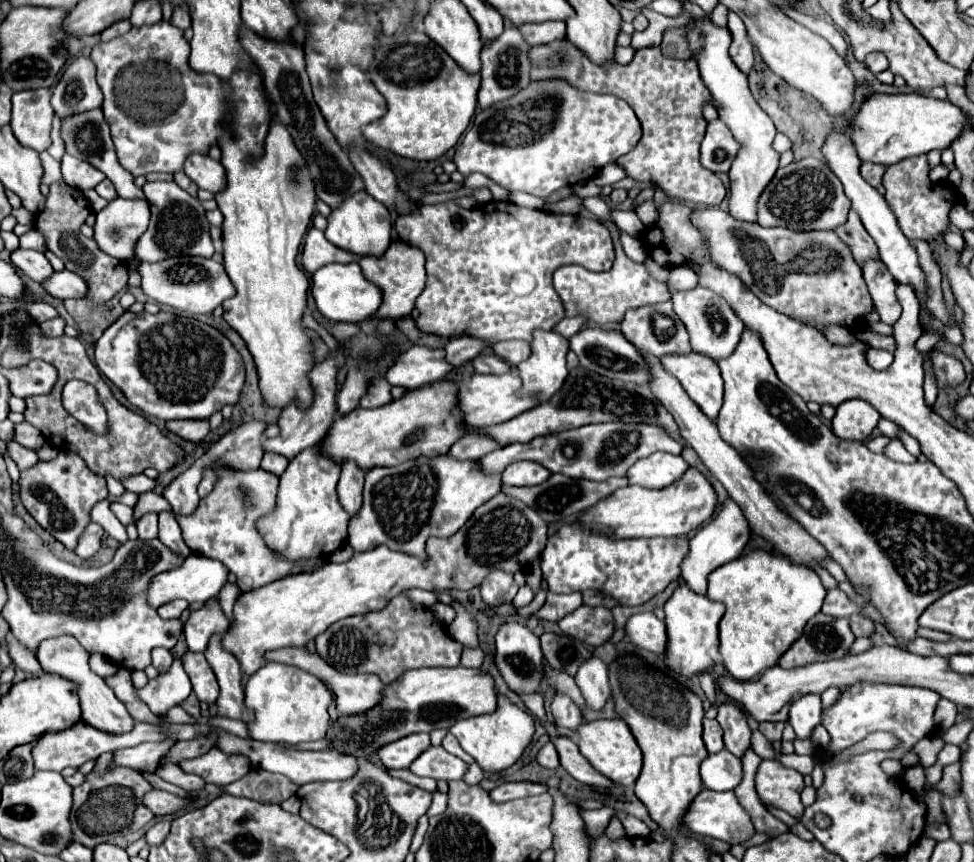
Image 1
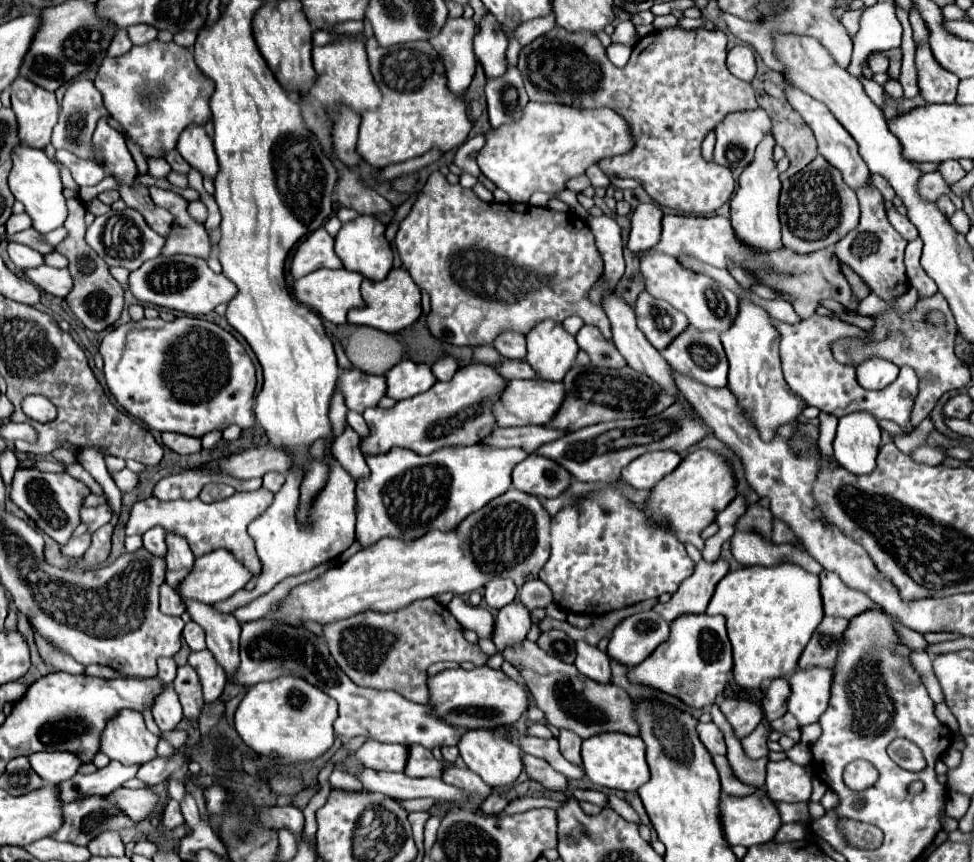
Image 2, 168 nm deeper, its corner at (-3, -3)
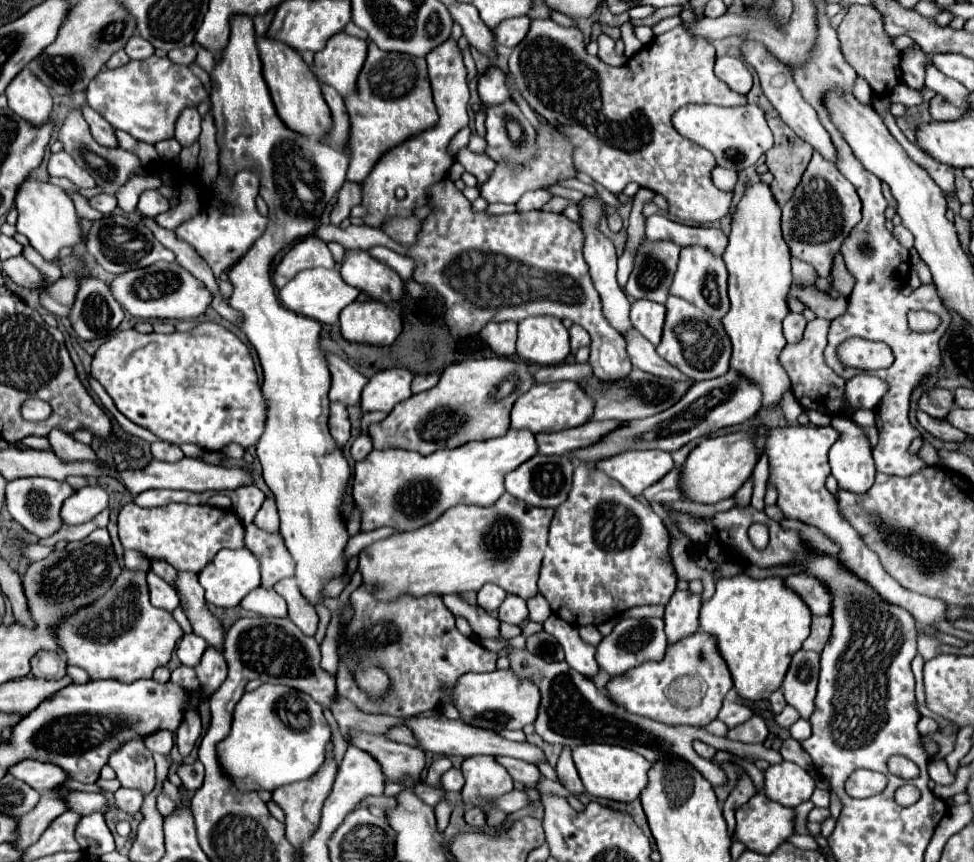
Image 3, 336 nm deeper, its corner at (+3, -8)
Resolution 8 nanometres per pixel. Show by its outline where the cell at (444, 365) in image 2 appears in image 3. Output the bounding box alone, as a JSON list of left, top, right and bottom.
[411,373,439,393]

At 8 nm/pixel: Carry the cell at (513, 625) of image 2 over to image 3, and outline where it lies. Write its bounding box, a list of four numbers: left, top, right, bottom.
[499,595,529,625]

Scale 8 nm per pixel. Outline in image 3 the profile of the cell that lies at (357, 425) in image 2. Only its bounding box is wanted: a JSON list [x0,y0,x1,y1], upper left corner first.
[351,435,373,461]

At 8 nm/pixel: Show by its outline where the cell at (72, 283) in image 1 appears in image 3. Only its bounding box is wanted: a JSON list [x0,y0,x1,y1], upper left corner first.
[3,257,45,289]

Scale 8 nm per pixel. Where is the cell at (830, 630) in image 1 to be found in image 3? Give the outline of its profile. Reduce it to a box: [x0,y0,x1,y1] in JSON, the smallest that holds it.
[803,615,833,653]

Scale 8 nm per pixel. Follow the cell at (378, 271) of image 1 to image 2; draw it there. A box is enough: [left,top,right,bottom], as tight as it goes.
[347,266,421,332]

